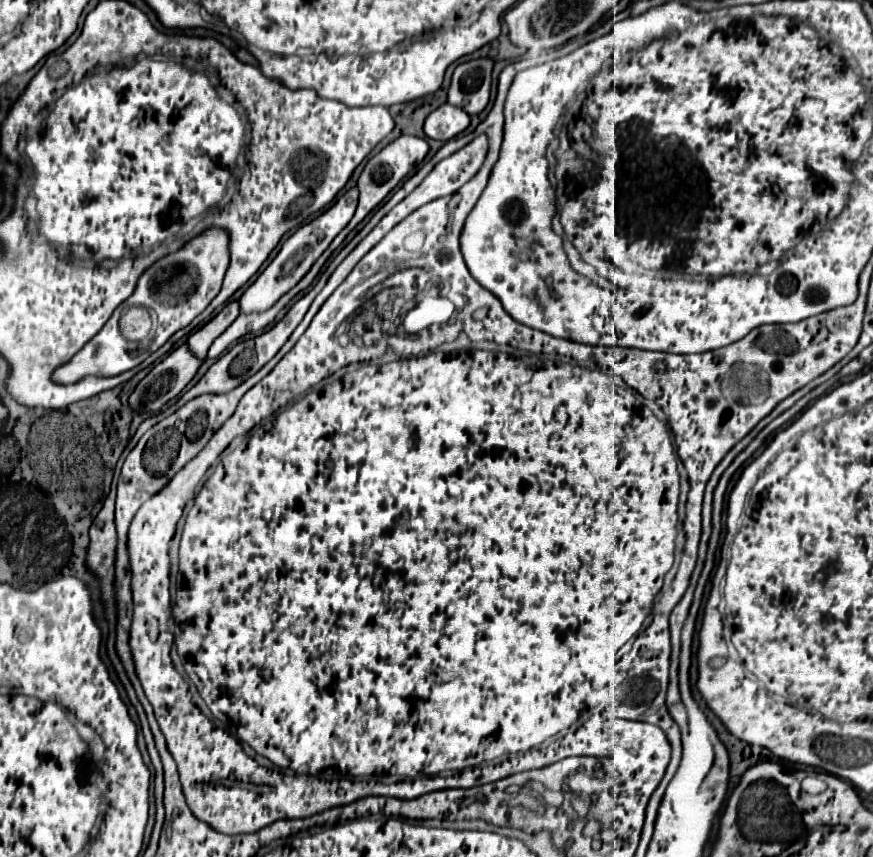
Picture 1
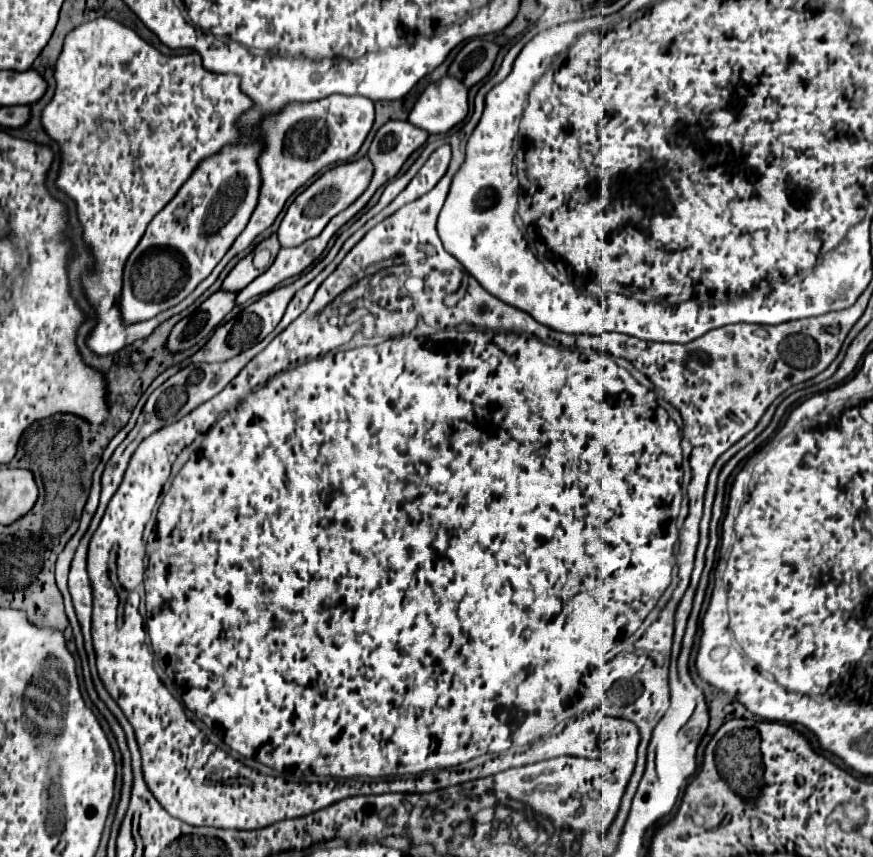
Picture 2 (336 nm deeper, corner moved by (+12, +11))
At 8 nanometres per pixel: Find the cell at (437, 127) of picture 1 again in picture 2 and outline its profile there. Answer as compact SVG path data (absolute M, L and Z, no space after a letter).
M442 77L418 97L408 121L428 133L446 133L468 113L468 89L454 77Z

